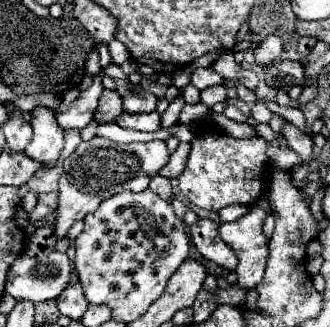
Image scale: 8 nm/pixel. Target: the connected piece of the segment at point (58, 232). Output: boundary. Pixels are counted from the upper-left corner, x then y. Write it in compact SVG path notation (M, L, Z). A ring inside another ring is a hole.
M93 138L87 142L81 142L75 152L65 160L65 172L59 180L59 198L57 198L57 208L55 208L55 238L67 238L69 228L77 222L83 220L89 212L97 210L97 206L101 204L101 200L123 192L123 190L131 190L131 192L141 192L145 188L149 188L151 178L169 162L169 150L167 144L163 140L153 140L153 142L129 142L129 144L117 144L105 138Z

